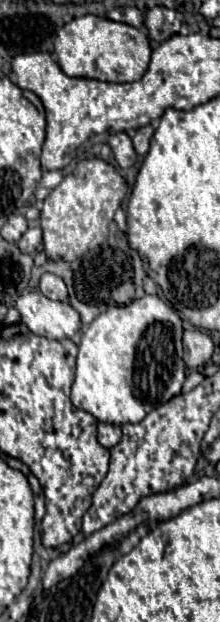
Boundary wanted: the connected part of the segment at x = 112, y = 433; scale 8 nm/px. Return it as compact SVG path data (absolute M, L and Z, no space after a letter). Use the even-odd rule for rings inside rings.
M99 424L99 444L105 448L113 448L121 440L121 428L113 424Z

